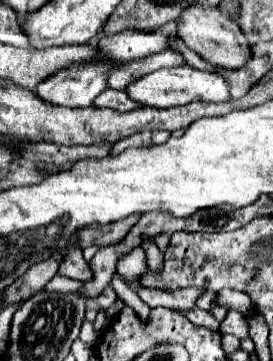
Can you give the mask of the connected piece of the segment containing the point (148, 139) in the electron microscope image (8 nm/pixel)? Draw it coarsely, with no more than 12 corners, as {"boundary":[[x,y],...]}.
{"boundary":[[135,133],[117,141],[111,157],[129,147],[153,147],[169,139],[169,133]]}

